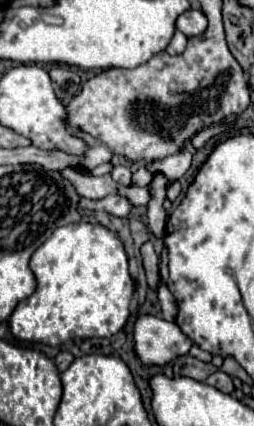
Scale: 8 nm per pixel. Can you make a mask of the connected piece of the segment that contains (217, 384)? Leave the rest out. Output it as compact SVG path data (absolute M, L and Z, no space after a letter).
M214 372L212 376L208 376L206 378L206 382L210 384L210 386L214 386L214 388L218 388L218 390L222 390L222 392L226 392L226 394L232 394L232 390L234 390L234 384L232 384L232 378L228 376L228 374L224 374L224 372Z

